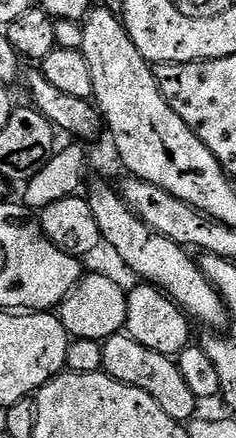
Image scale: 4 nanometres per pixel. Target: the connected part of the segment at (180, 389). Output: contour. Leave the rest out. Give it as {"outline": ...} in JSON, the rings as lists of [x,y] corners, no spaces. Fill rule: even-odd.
{"outline":[[[127,334],[112,336],[109,340],[103,341],[103,346],[103,371],[108,375],[132,388],[146,390],[146,394],[150,394],[150,398],[154,398],[154,402],[158,402],[158,406],[162,406],[162,410],[166,410],[166,414],[170,414],[170,418],[188,422],[197,415],[197,398],[190,391],[186,378],[182,378],[182,370],[178,370],[173,357],[158,354],[158,350],[149,350],[147,346],[142,346],[142,342],[133,340]]]}

